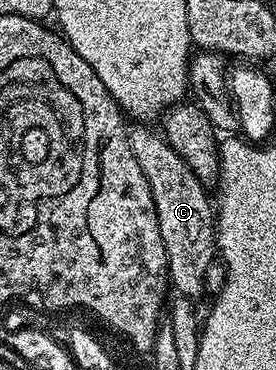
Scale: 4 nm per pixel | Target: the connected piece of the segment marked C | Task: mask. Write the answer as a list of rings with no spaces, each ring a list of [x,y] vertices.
[[[135,123],[128,128],[127,138],[145,179],[149,179],[157,223],[161,227],[161,243],[165,243],[170,288],[180,297],[199,299],[205,293],[207,268],[217,257],[217,213],[212,198],[211,201],[207,198],[208,186],[203,185],[201,179],[193,175],[189,163],[169,147],[162,132],[155,130],[154,133],[146,124]]]

